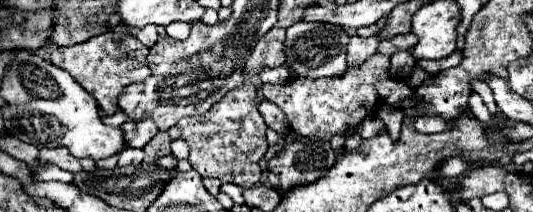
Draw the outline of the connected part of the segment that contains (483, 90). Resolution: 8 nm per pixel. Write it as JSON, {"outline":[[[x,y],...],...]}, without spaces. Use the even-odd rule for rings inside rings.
{"outline":[[[475,79],[472,82],[472,88],[481,96],[489,112],[492,115],[496,115],[496,113],[498,113],[498,107],[495,103],[493,93],[487,83],[485,83],[483,80]]]}

